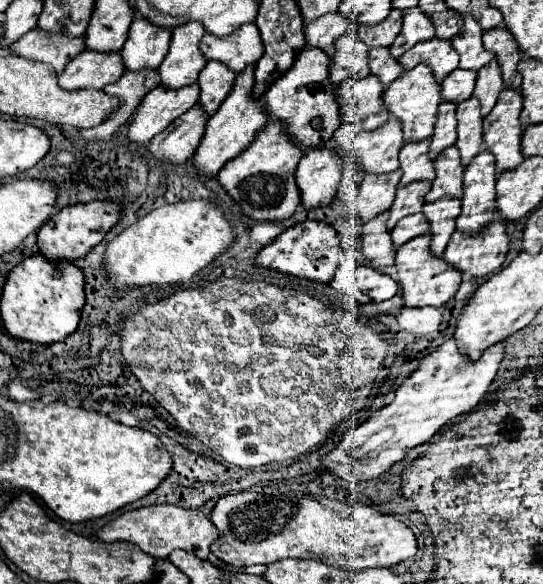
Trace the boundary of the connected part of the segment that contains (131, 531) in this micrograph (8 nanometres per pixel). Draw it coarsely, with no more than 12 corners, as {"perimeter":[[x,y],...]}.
{"perimeter":[[171,503],[125,511],[97,537],[157,559],[207,559],[217,539],[203,511]]}

